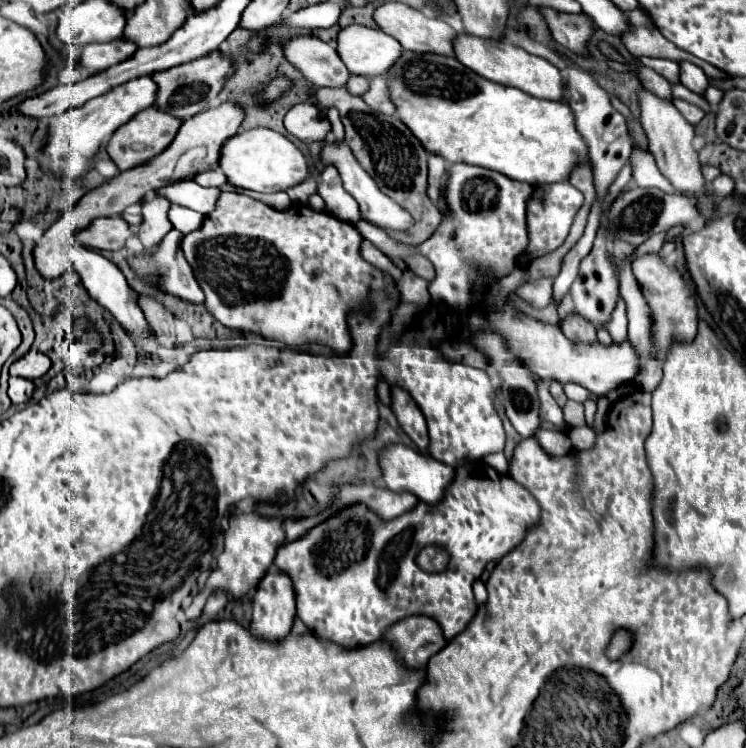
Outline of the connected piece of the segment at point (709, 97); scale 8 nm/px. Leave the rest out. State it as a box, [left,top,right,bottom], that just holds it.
[704,86,724,111]

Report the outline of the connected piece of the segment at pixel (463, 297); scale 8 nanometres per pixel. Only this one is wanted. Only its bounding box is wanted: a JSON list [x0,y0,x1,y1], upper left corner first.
[355,164,533,312]

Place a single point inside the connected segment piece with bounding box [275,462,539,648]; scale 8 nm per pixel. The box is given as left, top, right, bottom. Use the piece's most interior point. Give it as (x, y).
(354, 575)

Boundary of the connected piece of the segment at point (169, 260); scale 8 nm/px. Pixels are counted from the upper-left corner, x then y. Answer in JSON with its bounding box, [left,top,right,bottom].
[129,228,205,304]

